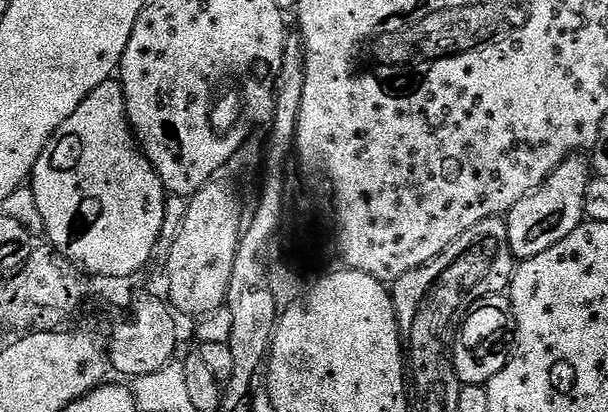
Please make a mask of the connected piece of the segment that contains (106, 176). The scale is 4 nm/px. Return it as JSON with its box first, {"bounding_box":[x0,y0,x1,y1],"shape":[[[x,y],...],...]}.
{"bounding_box":[32,80,168,277],"shape":[[[111,80],[100,84],[100,88],[93,90],[89,96],[60,124],[60,128],[50,138],[50,143],[44,148],[44,152],[36,160],[32,183],[34,182],[34,206],[38,209],[38,214],[42,217],[42,222],[46,225],[46,234],[49,245],[53,246],[59,255],[68,261],[81,267],[83,271],[87,270],[93,277],[135,277],[135,272],[140,271],[155,256],[158,249],[158,242],[161,240],[163,231],[167,229],[166,223],[166,201],[168,195],[162,186],[160,176],[152,168],[152,164],[147,160],[146,155],[142,153],[135,137],[134,131],[130,129],[130,120],[126,116],[126,97],[122,91],[122,83],[118,80]]]}

